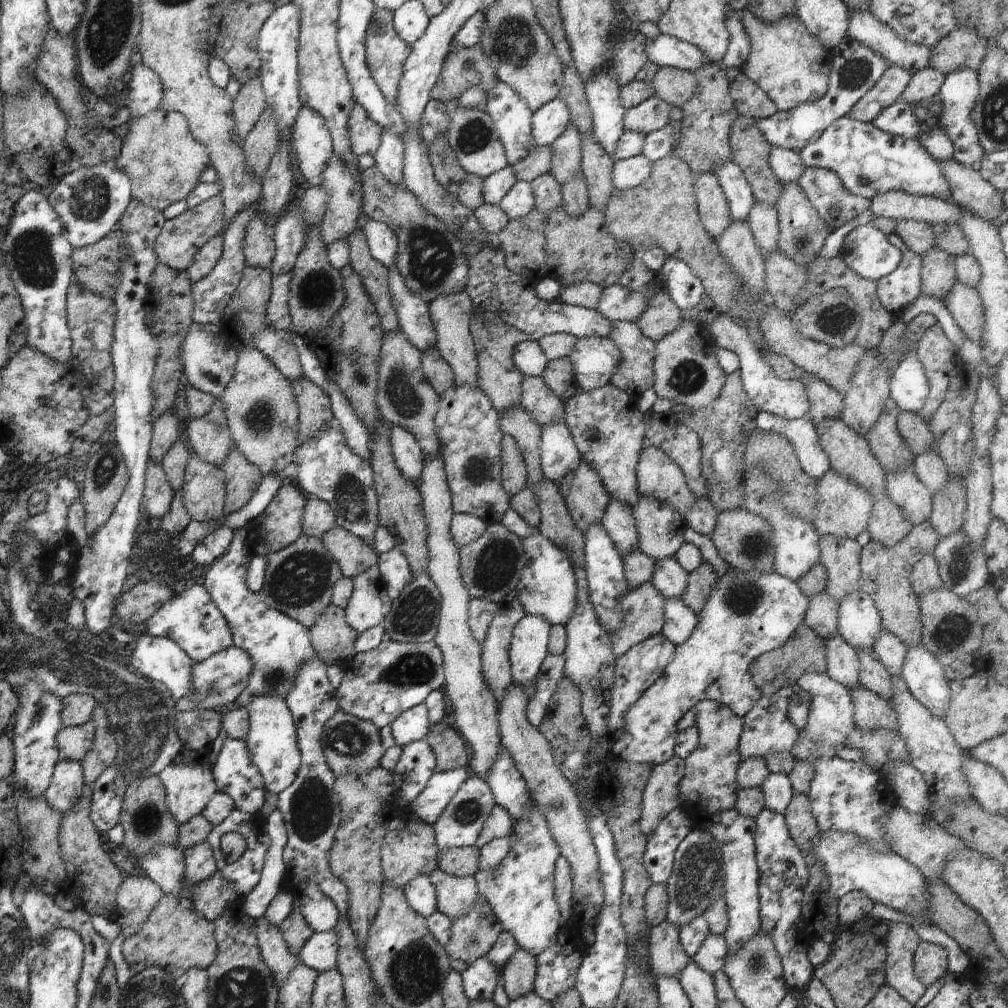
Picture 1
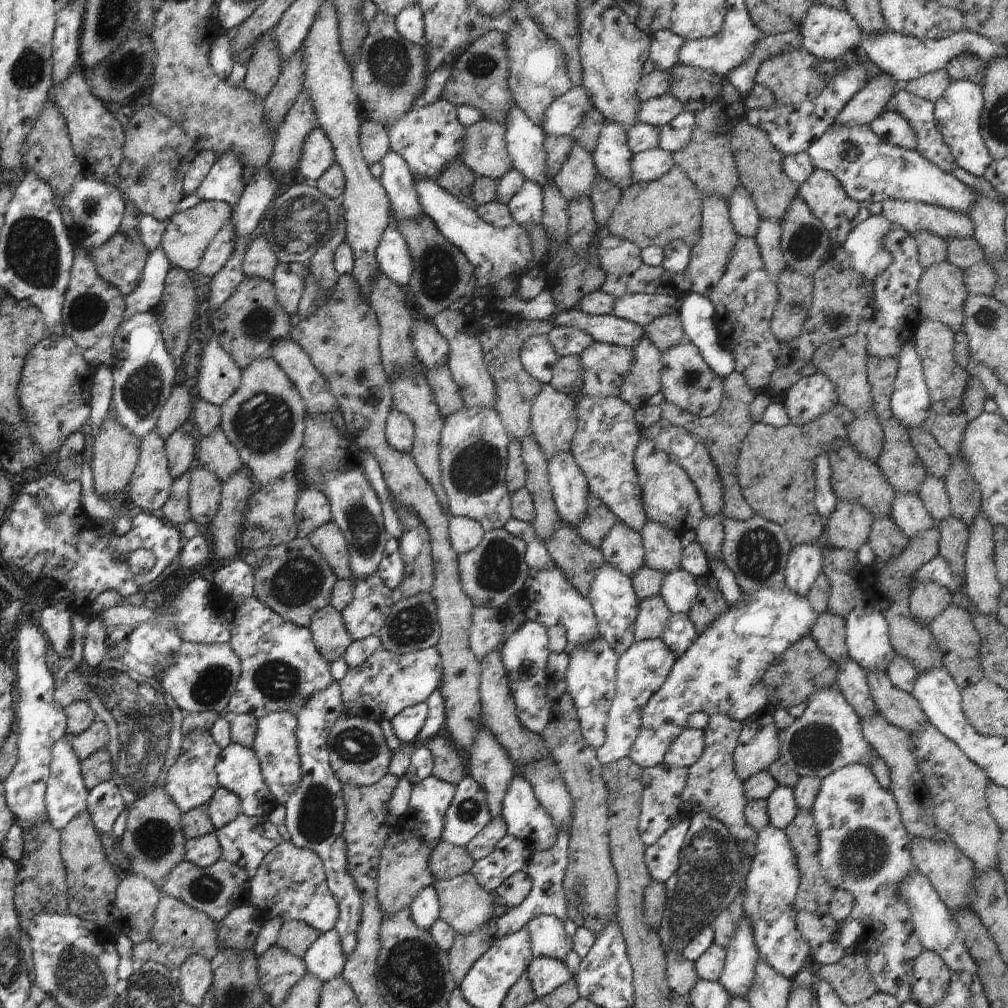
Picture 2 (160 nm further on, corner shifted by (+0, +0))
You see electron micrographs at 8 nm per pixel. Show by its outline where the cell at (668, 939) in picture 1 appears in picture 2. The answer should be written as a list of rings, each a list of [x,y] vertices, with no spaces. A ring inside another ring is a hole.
[[[665,952],[667,981],[672,992],[688,998],[689,992],[699,979],[695,962],[687,961],[682,953]]]

